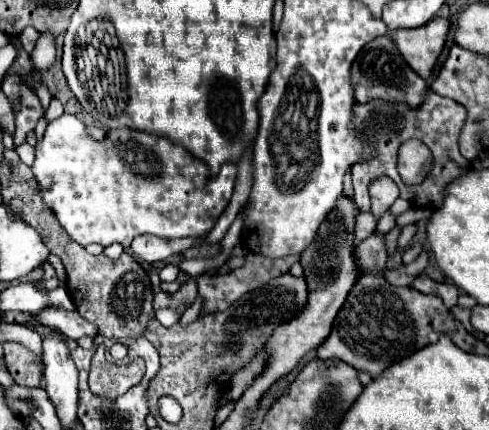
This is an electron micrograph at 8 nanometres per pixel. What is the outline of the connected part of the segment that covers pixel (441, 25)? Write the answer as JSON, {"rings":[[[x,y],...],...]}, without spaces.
{"rings":[[[436,16],[416,30],[396,30],[396,34],[390,36],[394,38],[396,48],[402,52],[408,66],[422,78],[428,78],[438,54],[444,48],[448,26],[450,22],[446,18]]]}

